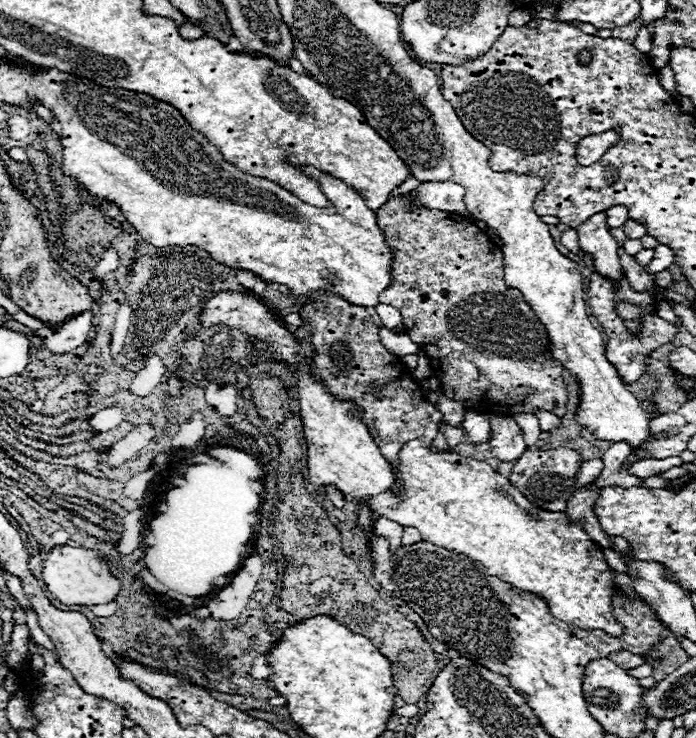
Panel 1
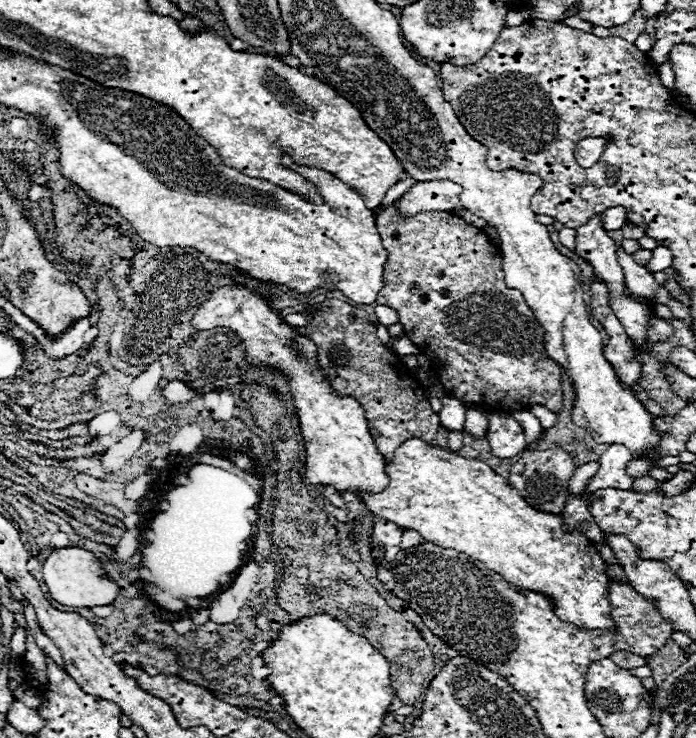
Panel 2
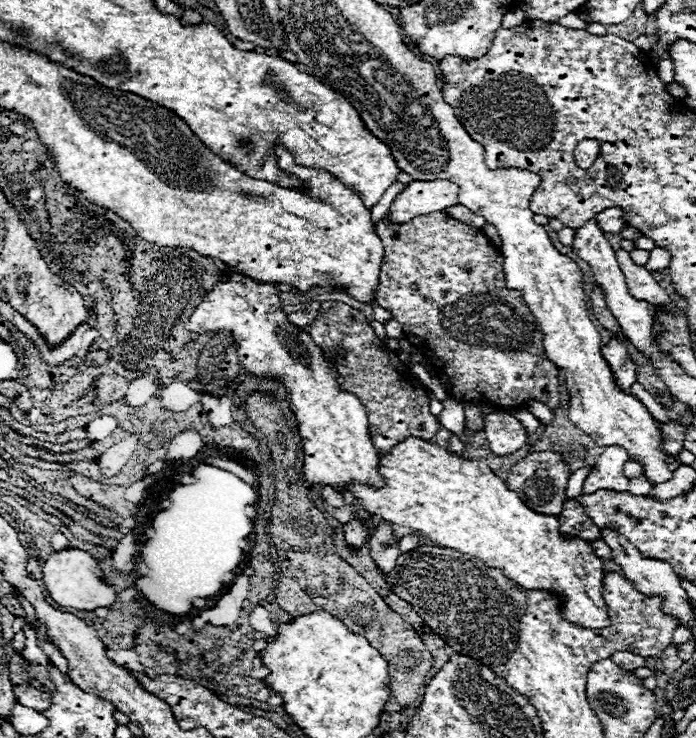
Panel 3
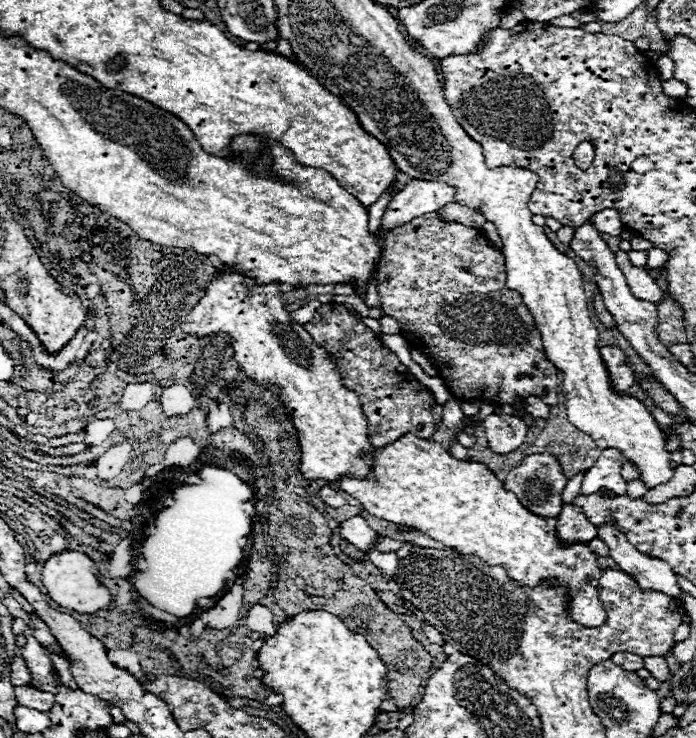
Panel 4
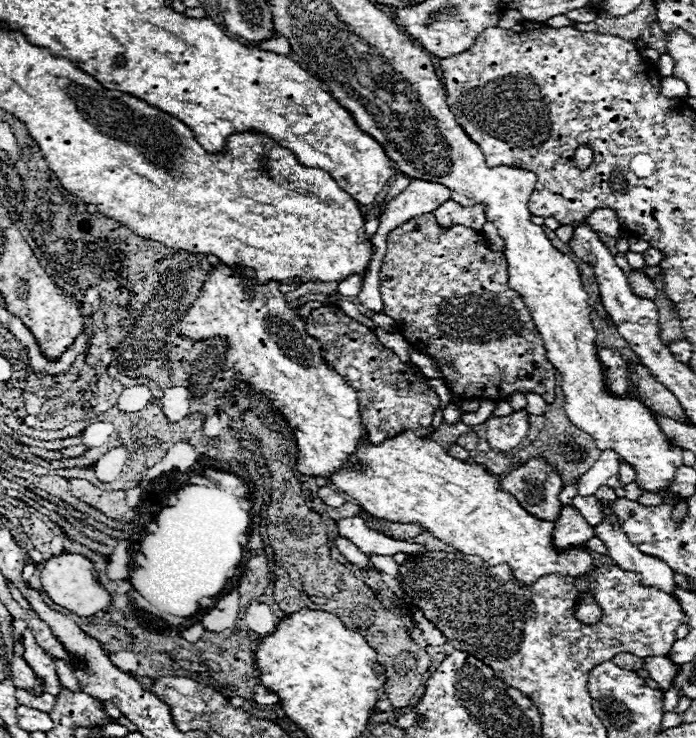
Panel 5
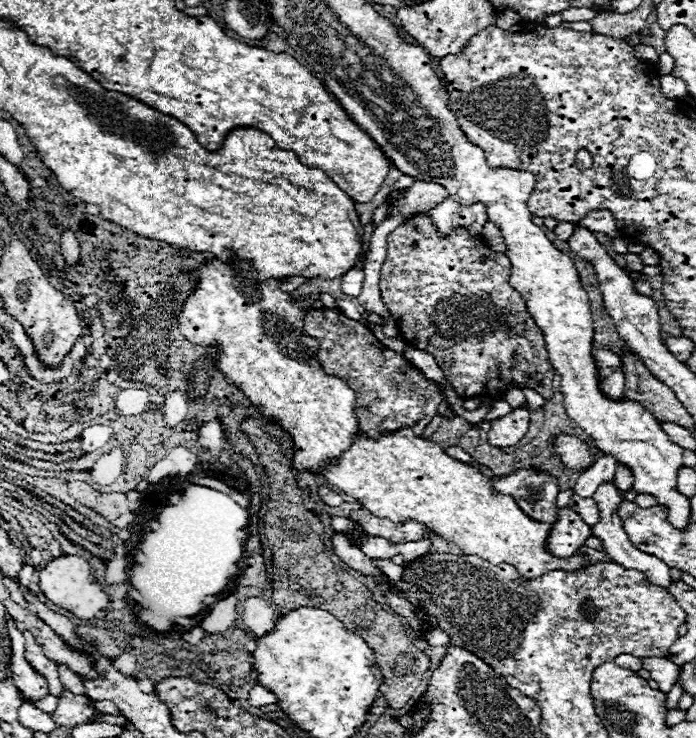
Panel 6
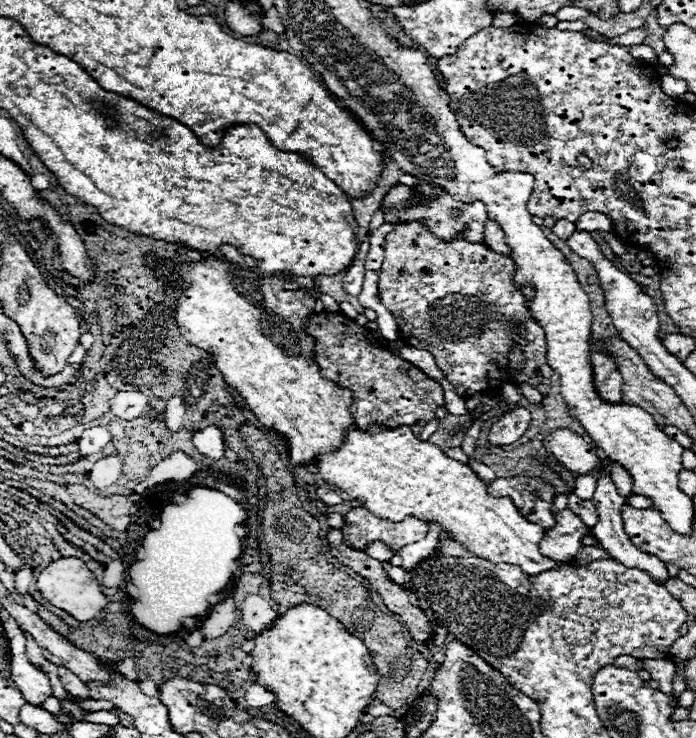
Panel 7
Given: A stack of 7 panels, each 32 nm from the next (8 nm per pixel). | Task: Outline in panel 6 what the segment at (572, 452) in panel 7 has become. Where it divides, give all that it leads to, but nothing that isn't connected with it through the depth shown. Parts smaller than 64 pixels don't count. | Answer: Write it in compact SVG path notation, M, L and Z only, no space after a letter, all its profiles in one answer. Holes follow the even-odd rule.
M560 432L560 434L554 438L552 446L554 446L556 456L560 456L560 460L562 460L566 466L574 468L574 470L586 472L586 470L592 468L592 464L596 462L596 458L592 456L588 444L582 442L582 440L578 440L578 438L572 436L572 434Z

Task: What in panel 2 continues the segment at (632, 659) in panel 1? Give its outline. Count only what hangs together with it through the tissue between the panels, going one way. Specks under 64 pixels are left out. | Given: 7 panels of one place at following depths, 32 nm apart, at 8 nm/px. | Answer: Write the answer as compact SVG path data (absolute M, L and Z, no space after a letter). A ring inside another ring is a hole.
M616 652L610 660L616 662L624 670L632 670L632 668L638 668L638 666L644 666L646 664L646 658L636 656L636 654L628 654L628 652Z

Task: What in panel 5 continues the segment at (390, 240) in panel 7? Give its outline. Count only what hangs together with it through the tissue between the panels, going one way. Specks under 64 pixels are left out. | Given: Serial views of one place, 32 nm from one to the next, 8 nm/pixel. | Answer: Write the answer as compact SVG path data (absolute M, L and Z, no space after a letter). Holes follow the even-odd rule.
M432 214L416 216L388 234L388 252L380 268L380 296L384 310L398 322L398 332L412 348L428 350L432 342L432 358L444 374L450 390L462 398L506 400L514 390L536 392L546 402L554 402L556 368L546 358L542 334L538 332L522 296L508 288L508 264L502 252L486 246L482 234L466 226L440 230Z

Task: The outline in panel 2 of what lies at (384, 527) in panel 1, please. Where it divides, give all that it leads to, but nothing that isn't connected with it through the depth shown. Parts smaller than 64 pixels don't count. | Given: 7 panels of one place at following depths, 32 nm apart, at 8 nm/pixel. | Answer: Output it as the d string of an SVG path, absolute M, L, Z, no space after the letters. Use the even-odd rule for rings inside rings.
M378 520L376 526L374 526L374 532L372 534L372 540L370 540L370 546L372 546L372 554L378 552L378 546L384 544L384 562L386 566L392 566L392 560L398 556L400 552L400 538L402 538L402 532L398 530L398 526L394 522L388 522L388 520Z

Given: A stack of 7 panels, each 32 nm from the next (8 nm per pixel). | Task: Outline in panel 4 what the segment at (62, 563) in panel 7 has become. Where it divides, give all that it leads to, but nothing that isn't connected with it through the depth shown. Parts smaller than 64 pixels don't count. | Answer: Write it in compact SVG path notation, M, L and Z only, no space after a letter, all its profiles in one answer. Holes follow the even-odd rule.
M64 550L60 554L54 554L46 560L44 570L42 570L42 584L46 588L46 594L64 608L70 608L78 614L94 614L96 610L108 608L112 604L112 594L110 590L100 584L98 580L98 568L96 564L82 552L70 552Z

